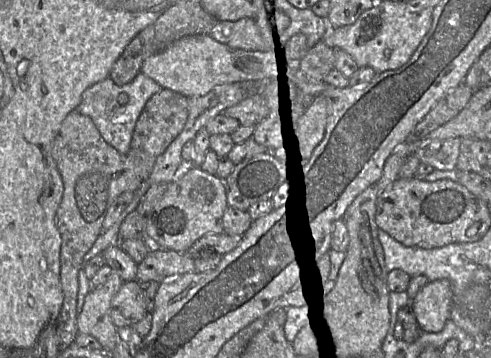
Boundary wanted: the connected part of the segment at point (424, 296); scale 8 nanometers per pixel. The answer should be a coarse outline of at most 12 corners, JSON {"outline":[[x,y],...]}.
{"outline":[[449,280],[429,281],[410,306],[423,332],[441,331],[453,306]]}

